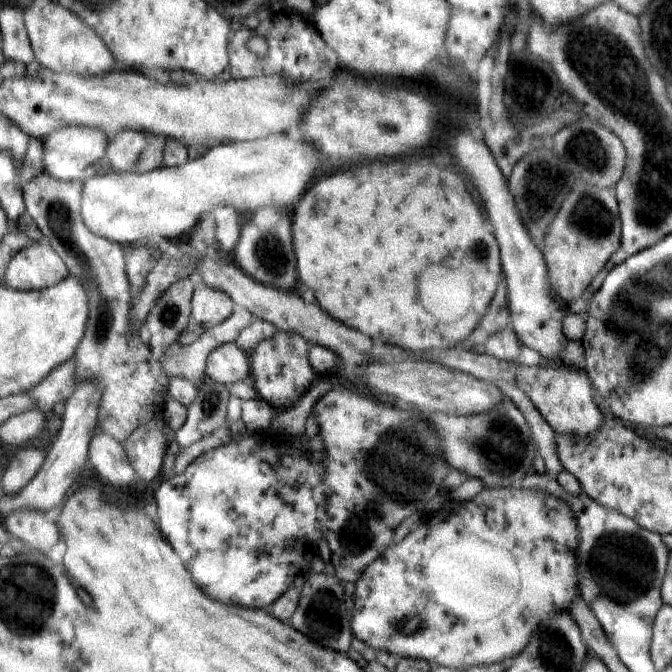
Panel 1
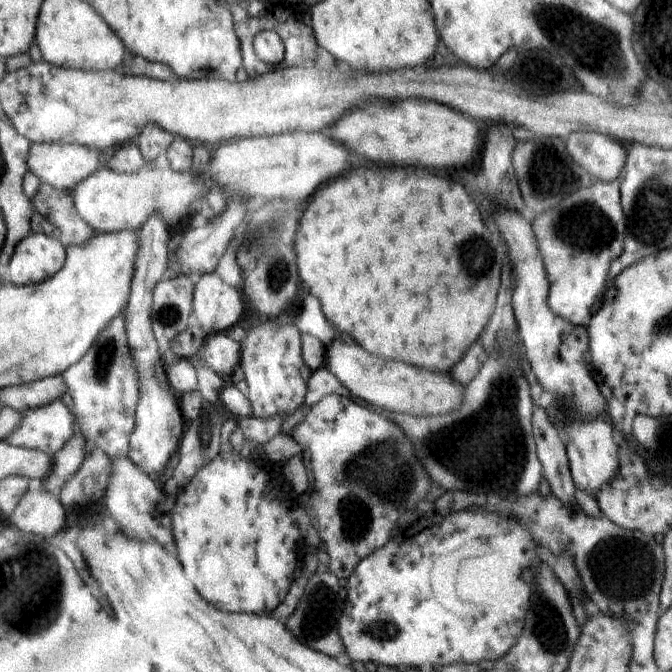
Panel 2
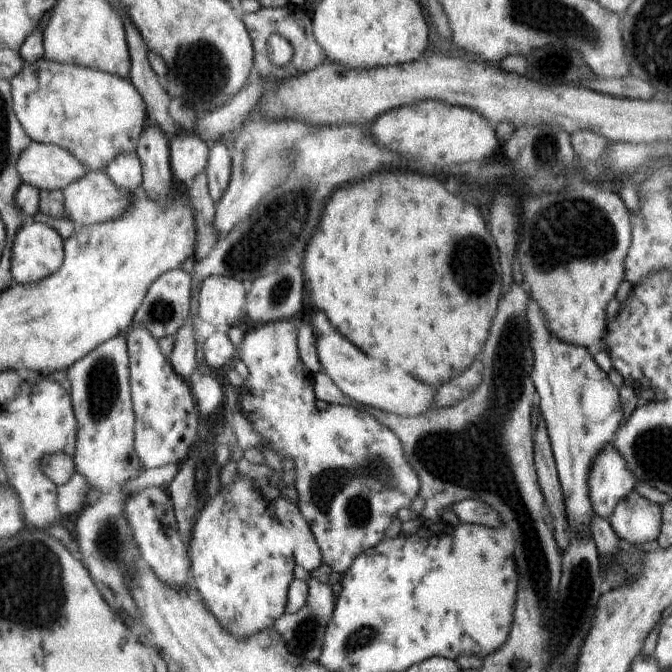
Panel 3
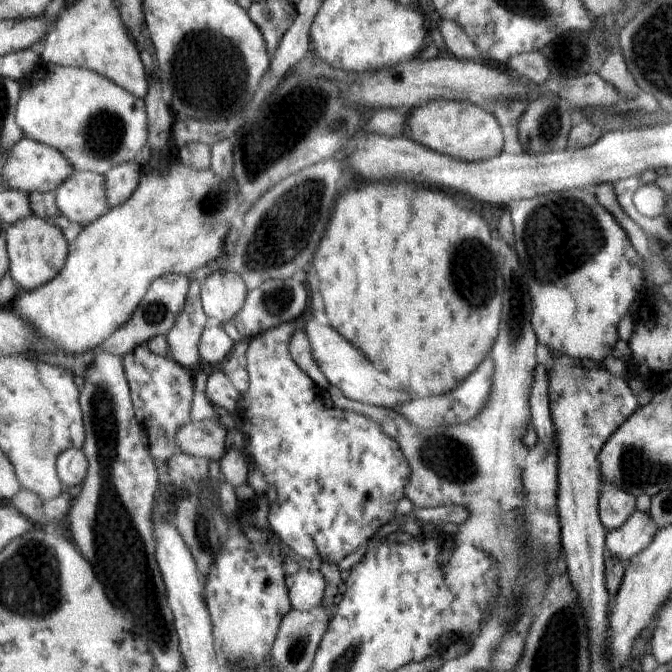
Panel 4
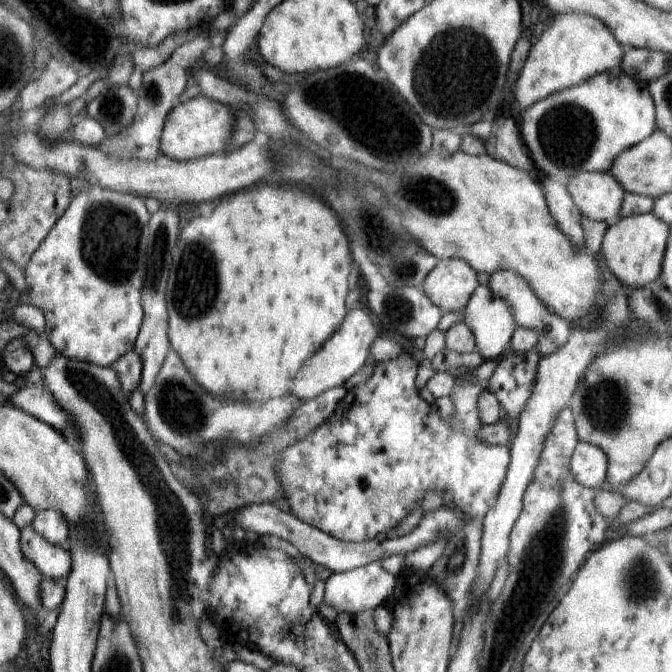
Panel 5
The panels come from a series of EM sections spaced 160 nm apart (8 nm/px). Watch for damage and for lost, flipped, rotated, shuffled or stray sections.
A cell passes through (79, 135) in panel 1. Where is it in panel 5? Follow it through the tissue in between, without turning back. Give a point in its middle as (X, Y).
(654, 167)

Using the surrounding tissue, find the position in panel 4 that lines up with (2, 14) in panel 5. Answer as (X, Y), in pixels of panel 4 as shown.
(669, 14)

